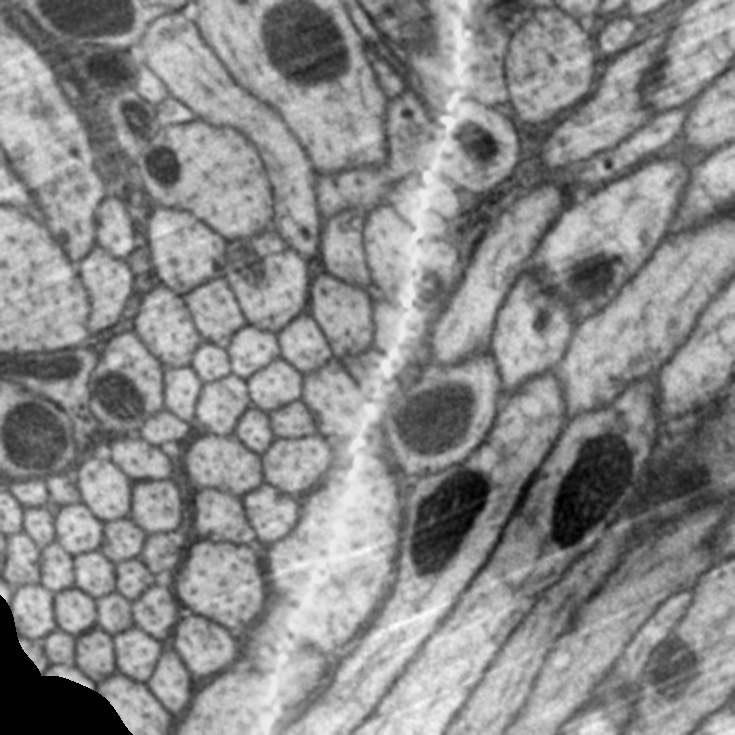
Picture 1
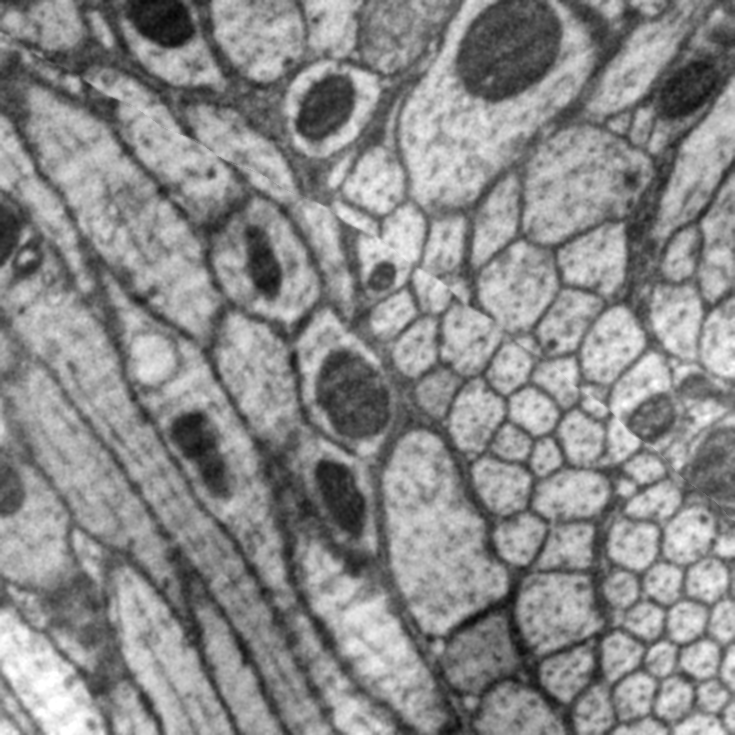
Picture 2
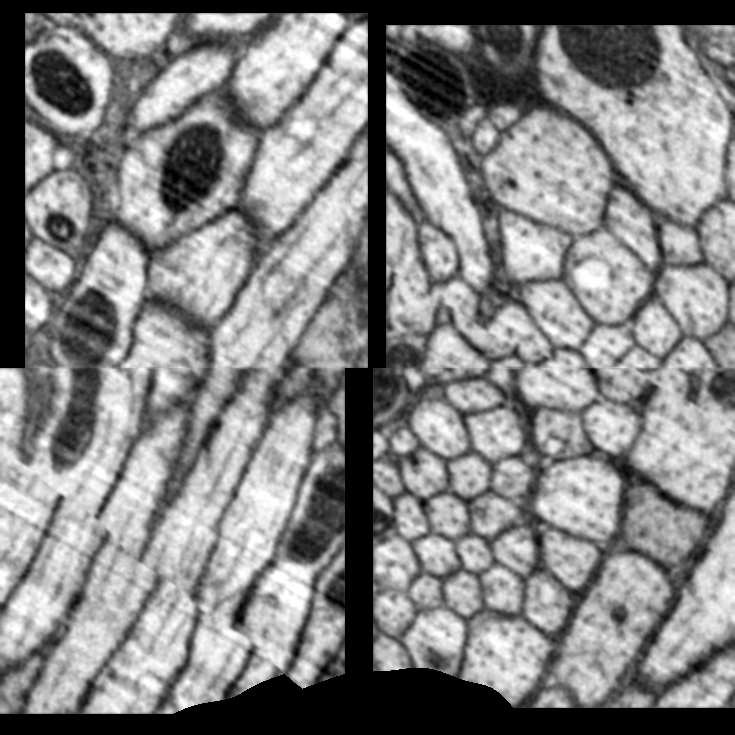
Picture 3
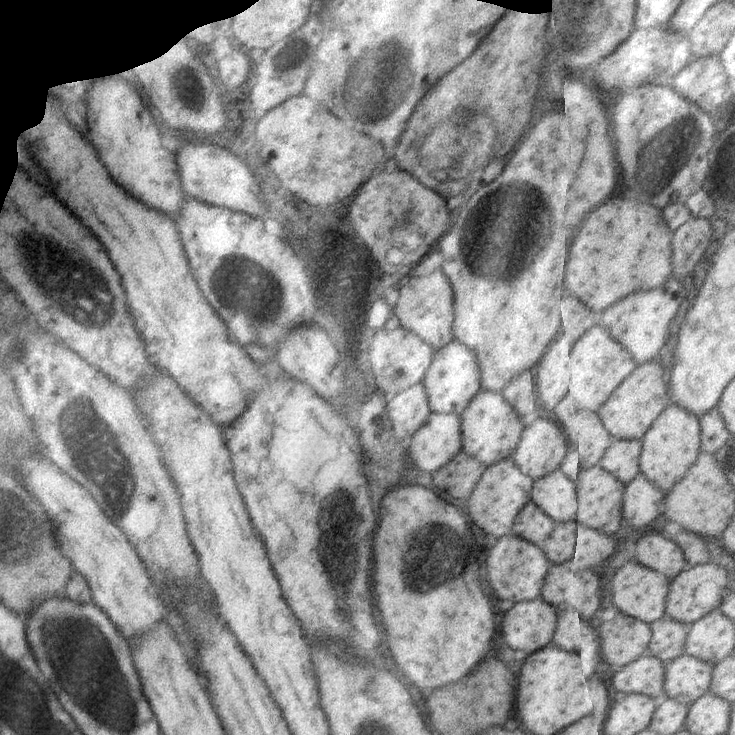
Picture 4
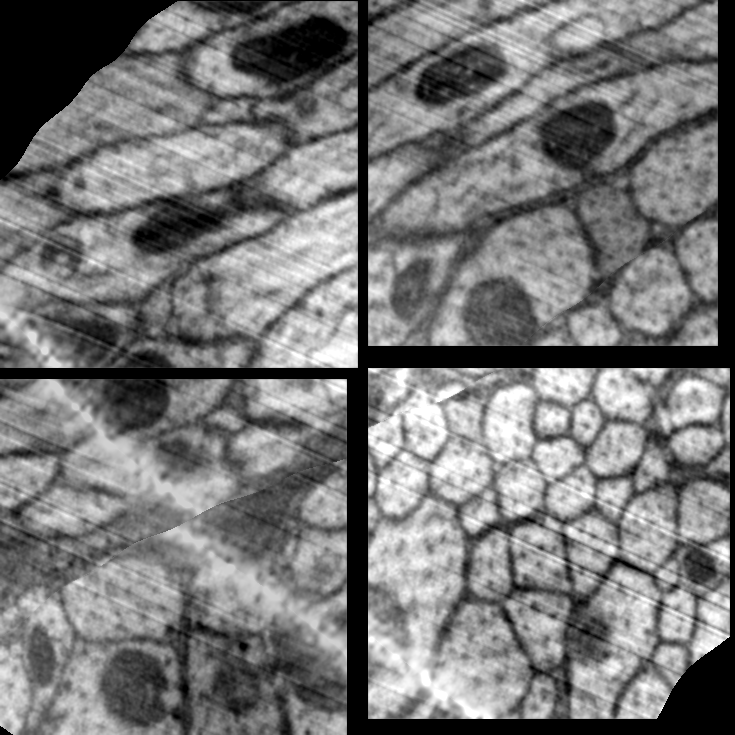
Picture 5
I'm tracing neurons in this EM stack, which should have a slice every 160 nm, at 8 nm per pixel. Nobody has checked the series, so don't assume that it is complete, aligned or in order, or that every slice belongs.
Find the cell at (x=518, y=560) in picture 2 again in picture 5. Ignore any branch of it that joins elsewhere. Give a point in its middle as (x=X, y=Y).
(x=595, y=328)

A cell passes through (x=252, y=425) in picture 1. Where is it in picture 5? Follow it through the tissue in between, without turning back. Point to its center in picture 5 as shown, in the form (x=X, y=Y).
(x=588, y=420)

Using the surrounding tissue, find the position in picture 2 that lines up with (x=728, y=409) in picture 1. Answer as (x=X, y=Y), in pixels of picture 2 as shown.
(x=78, y=360)

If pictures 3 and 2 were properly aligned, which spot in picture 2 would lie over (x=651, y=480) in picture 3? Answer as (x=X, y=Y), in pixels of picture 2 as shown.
(x=473, y=594)

